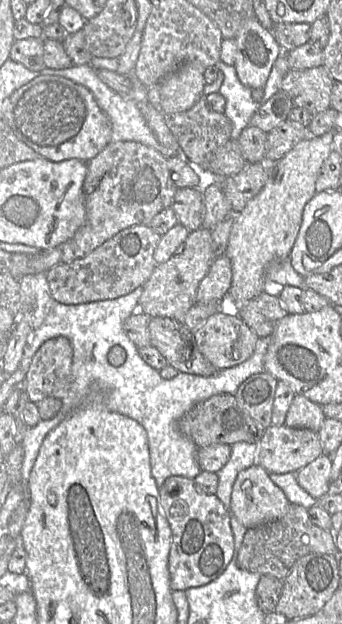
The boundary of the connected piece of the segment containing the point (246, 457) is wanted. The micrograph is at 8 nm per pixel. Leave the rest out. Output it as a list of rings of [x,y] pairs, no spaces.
[[[237,442],[231,446],[228,462],[217,471],[218,487],[216,496],[223,504],[231,502],[232,480],[240,471],[257,464],[257,443]]]

